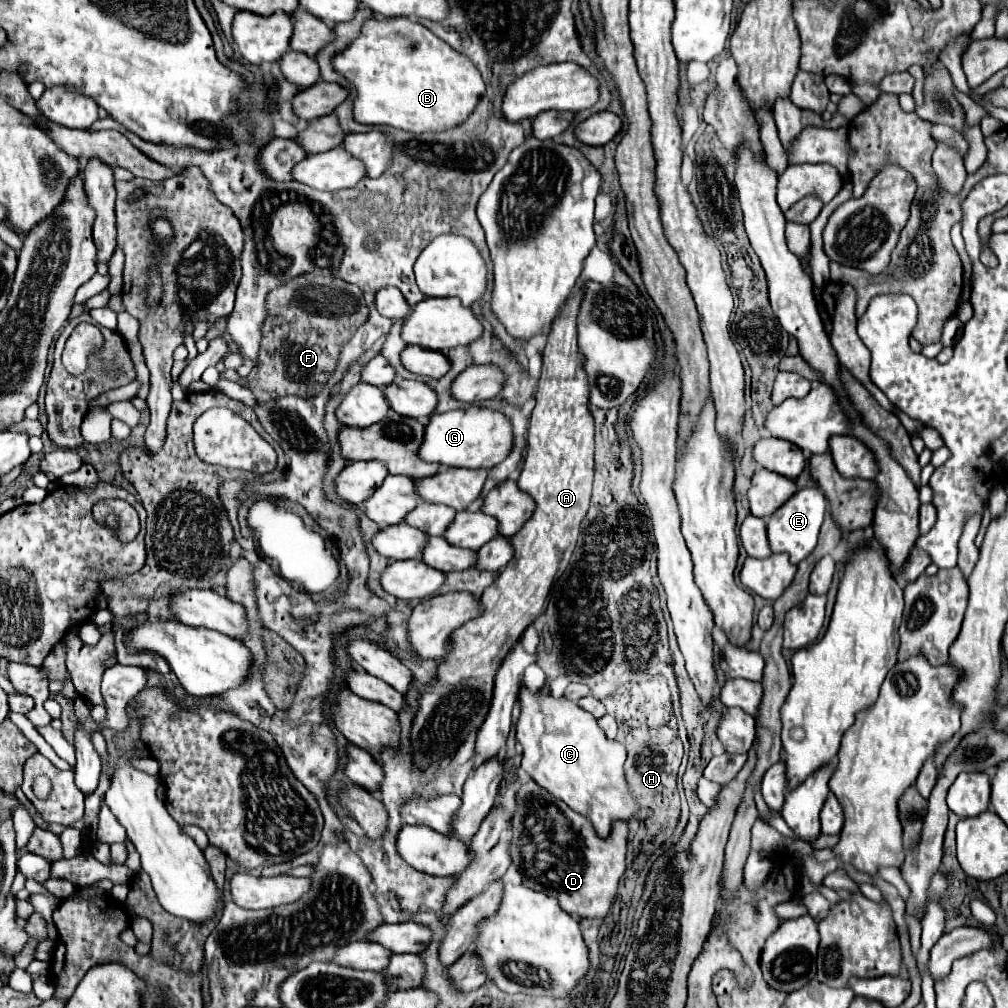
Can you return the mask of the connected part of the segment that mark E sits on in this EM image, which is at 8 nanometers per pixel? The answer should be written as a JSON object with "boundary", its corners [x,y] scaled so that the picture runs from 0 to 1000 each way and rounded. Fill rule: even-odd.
{"boundary":[[[811,483],[793,485],[761,517],[761,531],[763,531],[765,547],[767,549],[783,549],[787,561],[797,557],[811,541],[811,531],[813,531],[813,523],[818,513],[818,505],[820,505],[820,495],[814,485],[811,485]]]}

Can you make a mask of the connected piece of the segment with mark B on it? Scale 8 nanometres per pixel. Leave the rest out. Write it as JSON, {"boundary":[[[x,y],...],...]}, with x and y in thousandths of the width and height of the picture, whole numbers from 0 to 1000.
{"boundary":[[[368,19],[360,25],[358,35],[330,59],[332,68],[342,74],[356,90],[352,100],[352,118],[362,124],[388,124],[392,128],[422,132],[422,130],[443,130],[445,126],[457,124],[473,106],[481,92],[481,82],[473,66],[455,51],[445,47],[424,27],[408,19]]]}

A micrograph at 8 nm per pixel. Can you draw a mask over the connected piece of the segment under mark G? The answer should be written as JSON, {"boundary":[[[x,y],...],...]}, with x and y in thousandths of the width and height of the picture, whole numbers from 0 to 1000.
{"boundary":[[[467,402],[465,406],[453,406],[453,408],[428,412],[416,451],[420,457],[438,459],[443,463],[487,465],[507,449],[507,443],[509,443],[509,422],[505,414],[499,412],[497,408]]]}

